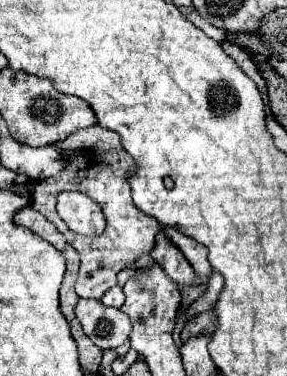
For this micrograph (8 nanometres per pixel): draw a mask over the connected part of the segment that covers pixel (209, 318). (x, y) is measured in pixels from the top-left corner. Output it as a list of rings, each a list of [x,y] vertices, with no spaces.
[[[205,311],[205,313],[197,315],[195,319],[187,321],[187,325],[181,331],[181,341],[187,341],[189,337],[195,337],[195,335],[201,335],[201,333],[203,335],[211,335],[215,329],[217,329],[215,313],[213,311]]]

